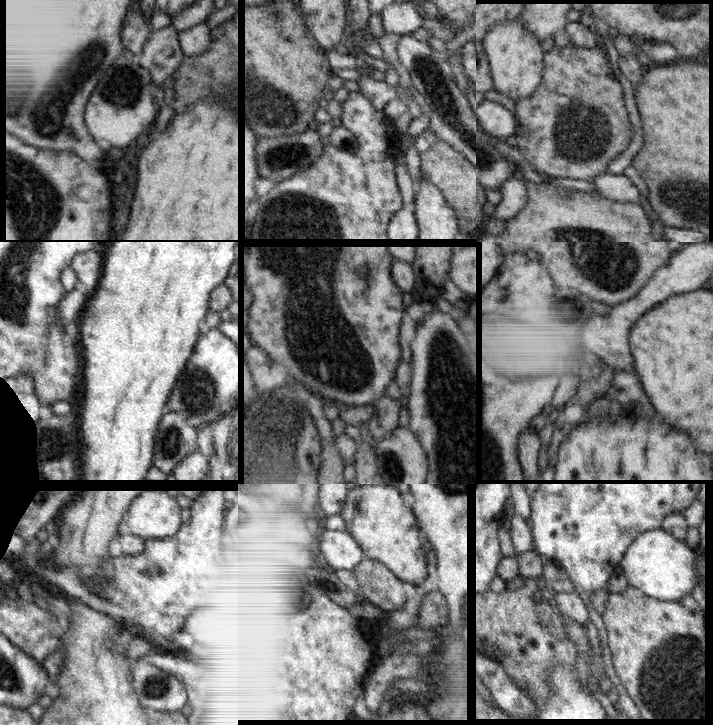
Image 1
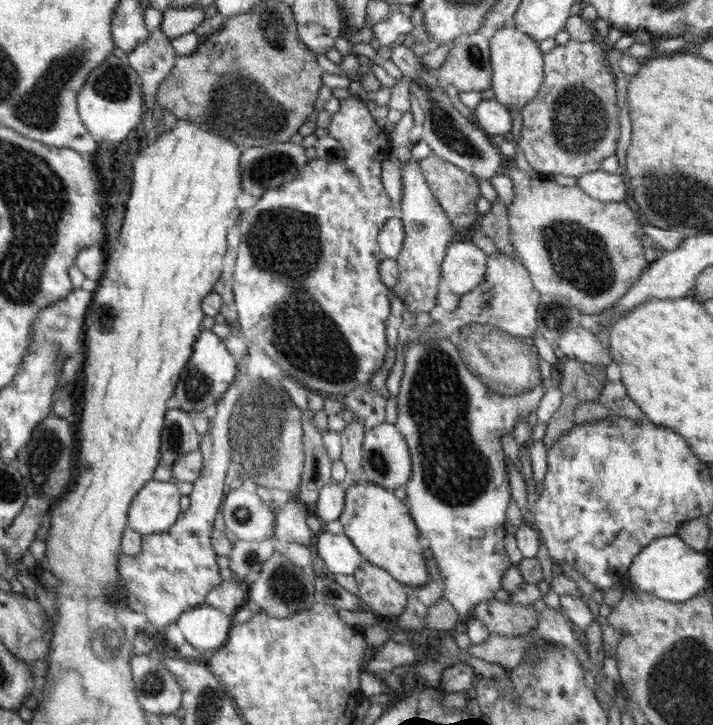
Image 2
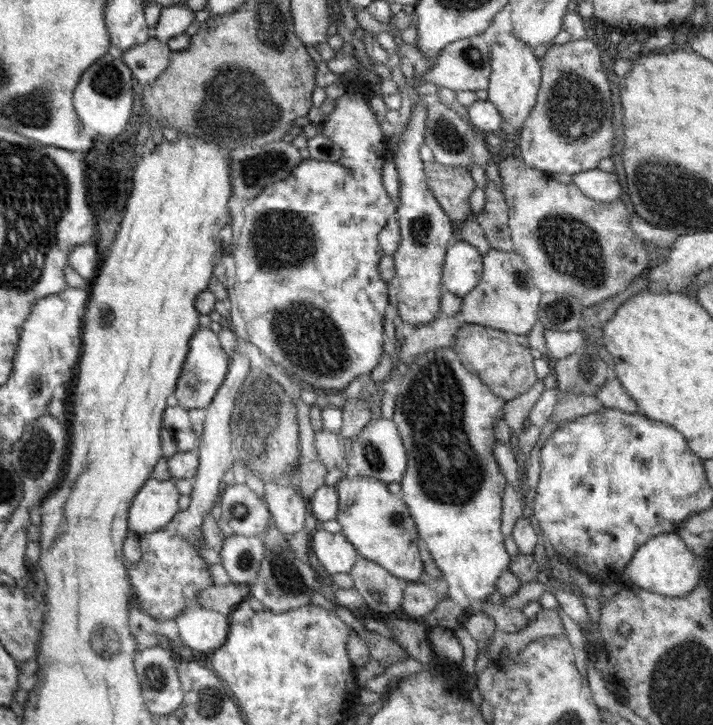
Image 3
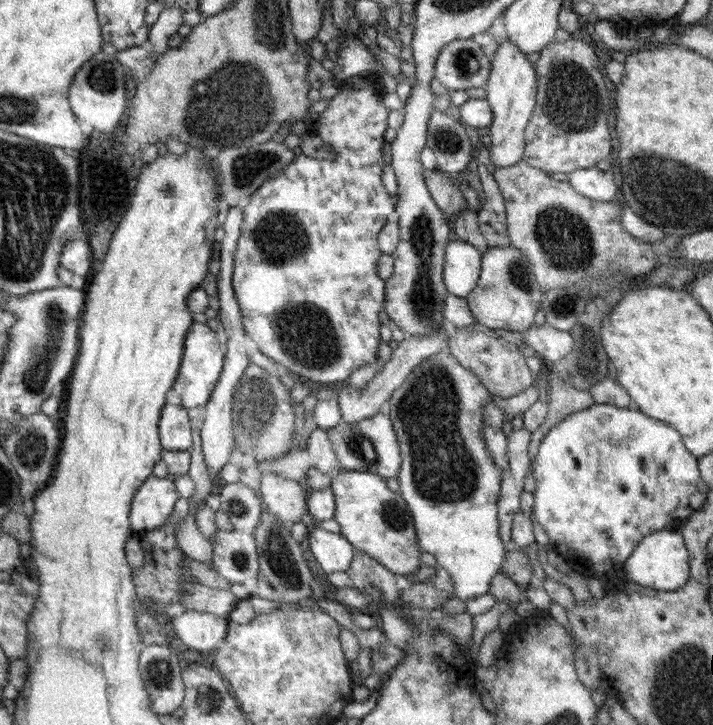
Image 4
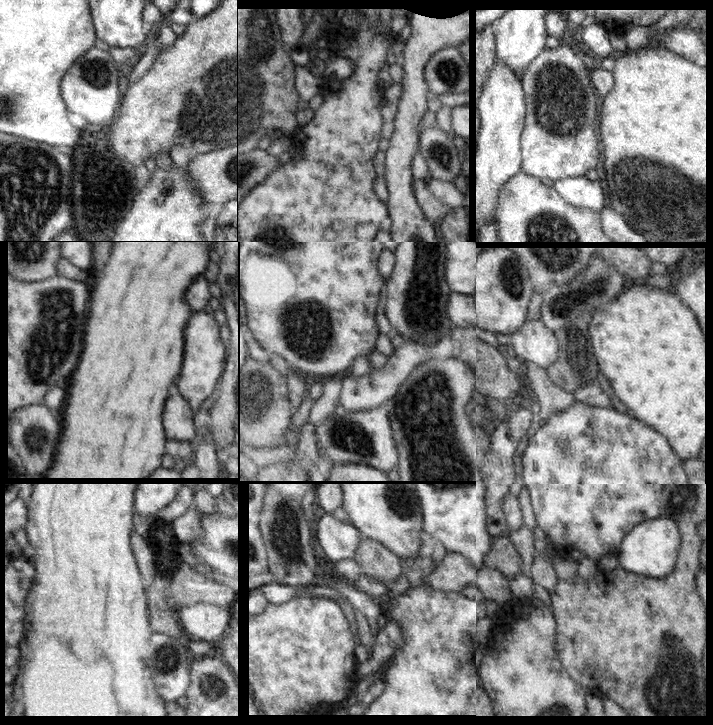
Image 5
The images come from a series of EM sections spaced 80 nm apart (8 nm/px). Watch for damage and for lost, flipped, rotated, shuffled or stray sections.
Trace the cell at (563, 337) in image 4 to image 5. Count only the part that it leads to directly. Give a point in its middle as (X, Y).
(535, 342)

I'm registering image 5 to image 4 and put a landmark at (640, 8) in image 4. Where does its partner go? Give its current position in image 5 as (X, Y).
(633, 17)

